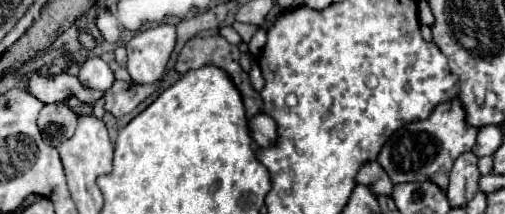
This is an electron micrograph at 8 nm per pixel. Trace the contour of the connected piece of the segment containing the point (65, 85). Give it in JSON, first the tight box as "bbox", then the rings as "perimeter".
{"bbox":[27,73,103,105],"perimeter":[[[33,73],[27,79],[27,91],[37,97],[43,105],[49,103],[61,103],[71,97],[77,97],[81,103],[93,105],[103,93],[101,91],[87,91],[75,75],[59,73],[59,75],[45,75],[45,73]]]}

